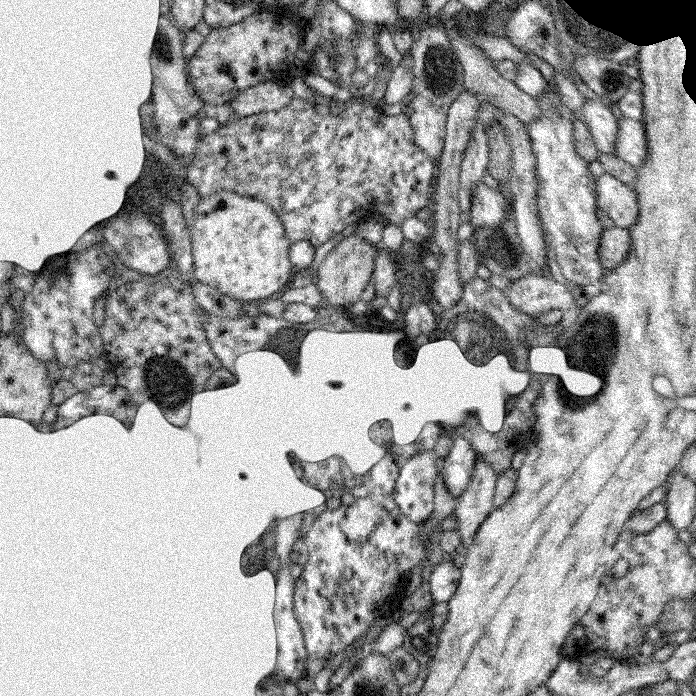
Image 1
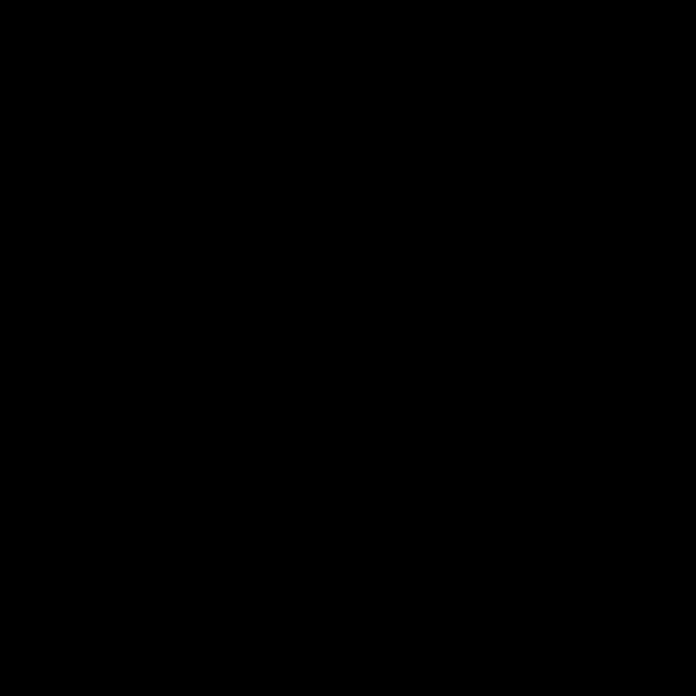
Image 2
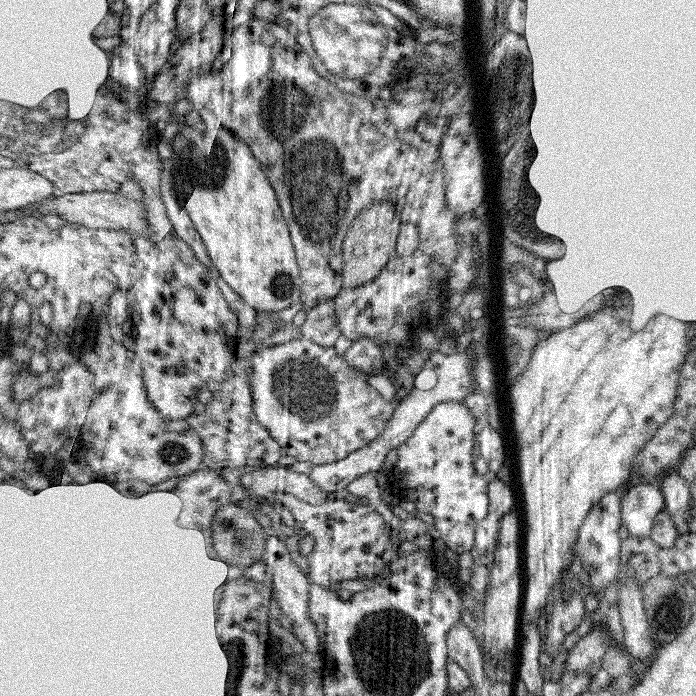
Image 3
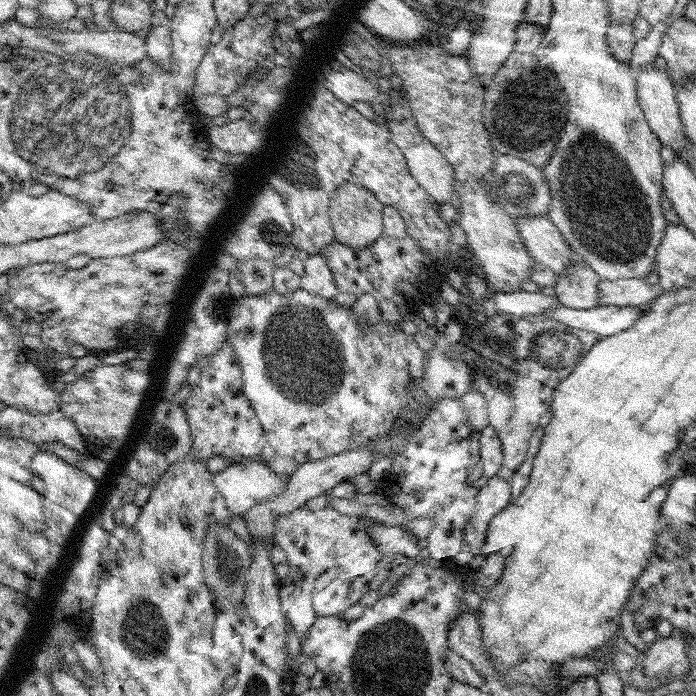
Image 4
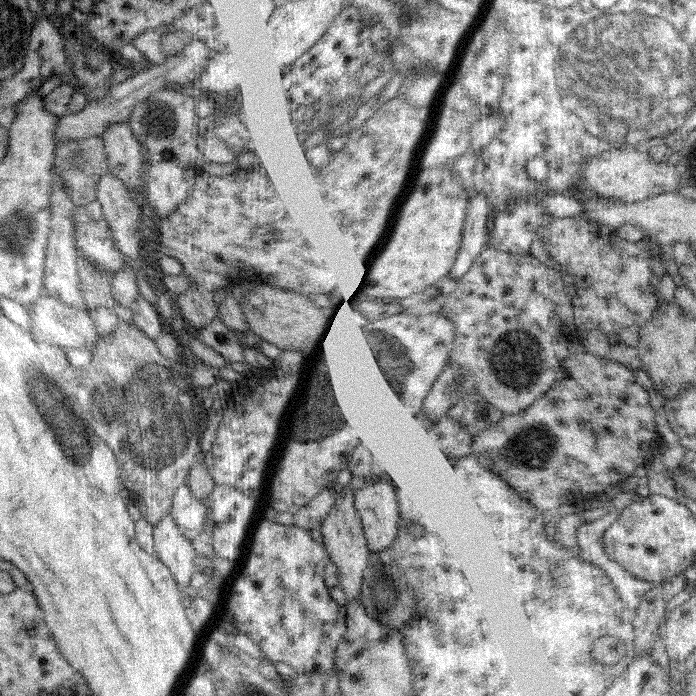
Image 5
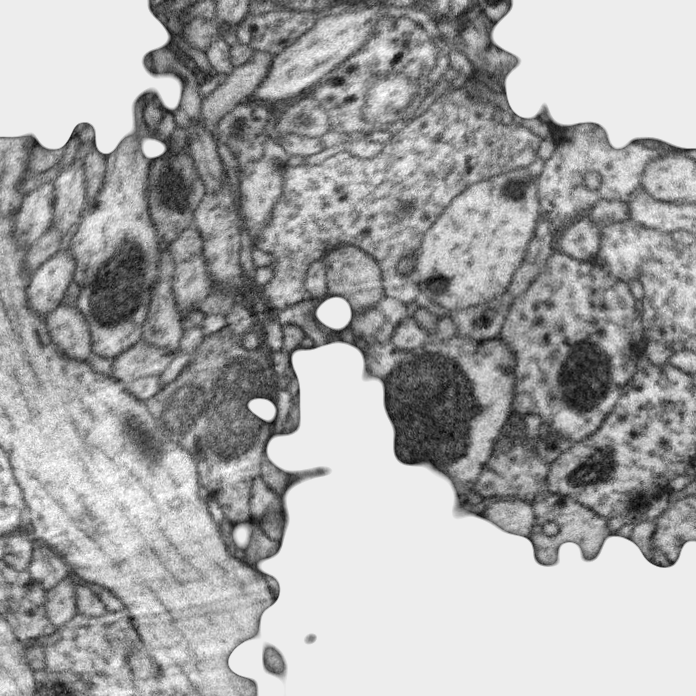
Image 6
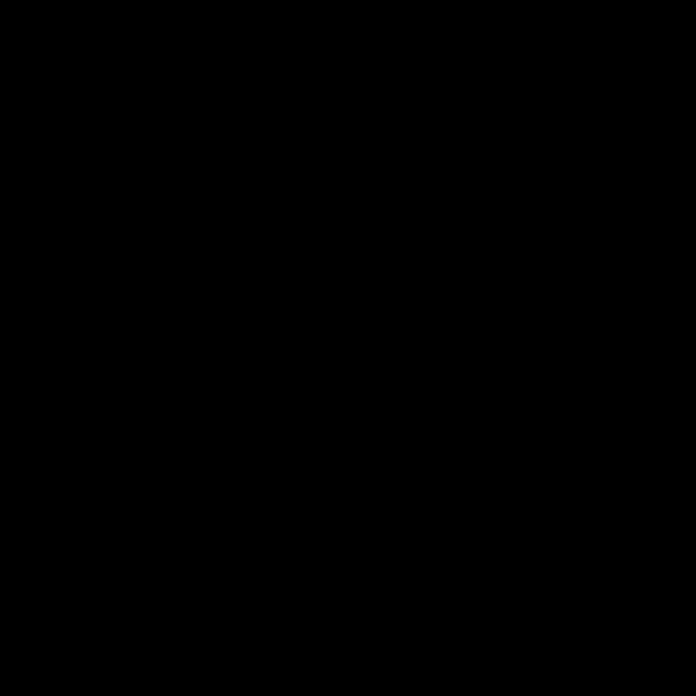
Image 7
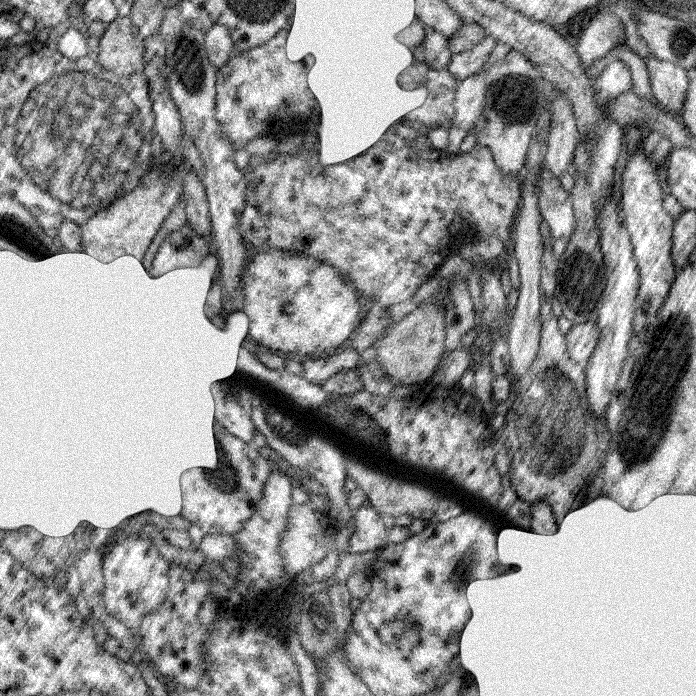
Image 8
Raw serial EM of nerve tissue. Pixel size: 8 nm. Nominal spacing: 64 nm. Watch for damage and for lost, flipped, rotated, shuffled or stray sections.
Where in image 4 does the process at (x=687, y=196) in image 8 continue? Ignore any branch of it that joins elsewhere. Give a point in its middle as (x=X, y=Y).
(x=695, y=209)

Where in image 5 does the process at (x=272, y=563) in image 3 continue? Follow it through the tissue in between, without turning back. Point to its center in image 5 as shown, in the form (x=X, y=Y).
(x=341, y=535)

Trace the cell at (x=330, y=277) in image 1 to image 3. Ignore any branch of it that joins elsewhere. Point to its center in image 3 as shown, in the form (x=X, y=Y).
(x=372, y=244)

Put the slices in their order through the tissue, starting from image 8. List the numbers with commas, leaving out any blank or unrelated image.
8, 1, 5, 6, 4, 3

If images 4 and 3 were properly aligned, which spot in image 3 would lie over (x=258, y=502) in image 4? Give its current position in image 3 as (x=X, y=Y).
(x=279, y=495)

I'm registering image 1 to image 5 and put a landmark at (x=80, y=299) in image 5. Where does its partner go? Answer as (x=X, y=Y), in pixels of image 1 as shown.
(x=521, y=273)

